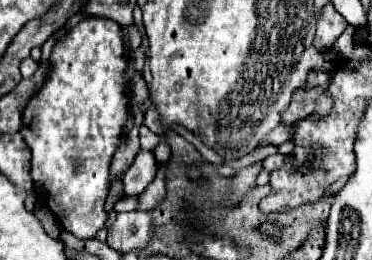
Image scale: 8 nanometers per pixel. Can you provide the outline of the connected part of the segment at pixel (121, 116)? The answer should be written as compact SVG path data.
M87 18L71 32L59 38L51 50L51 74L39 92L27 102L23 112L21 134L31 148L31 176L37 192L45 198L47 206L55 212L63 230L81 240L95 238L105 226L107 212L103 208L109 192L111 158L119 146L119 134L127 120L129 96L123 92L123 72L127 68L127 52L123 48L121 26L113 20Z

